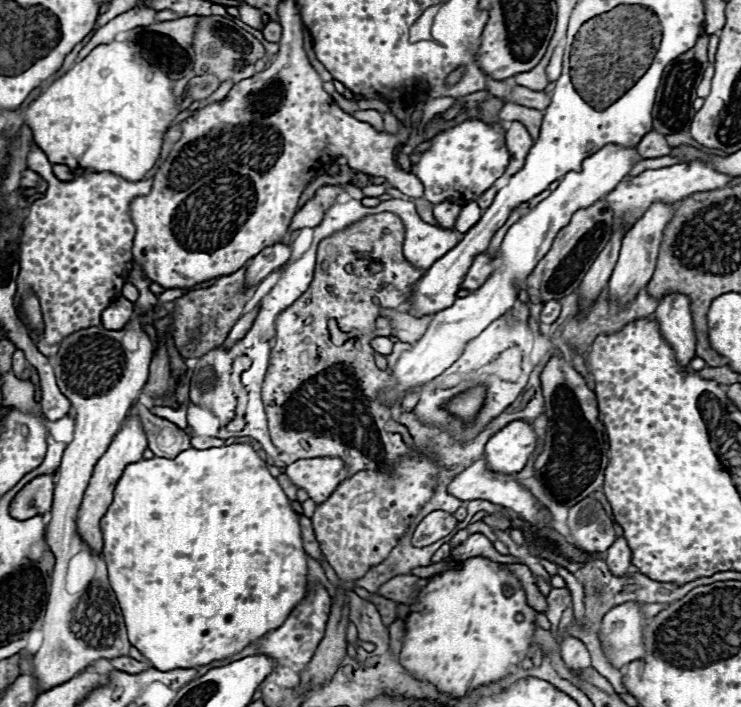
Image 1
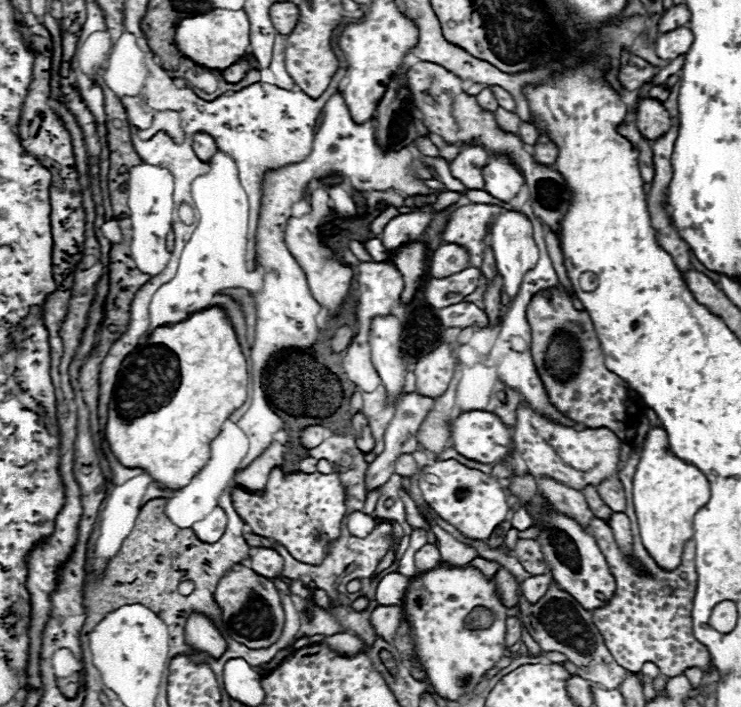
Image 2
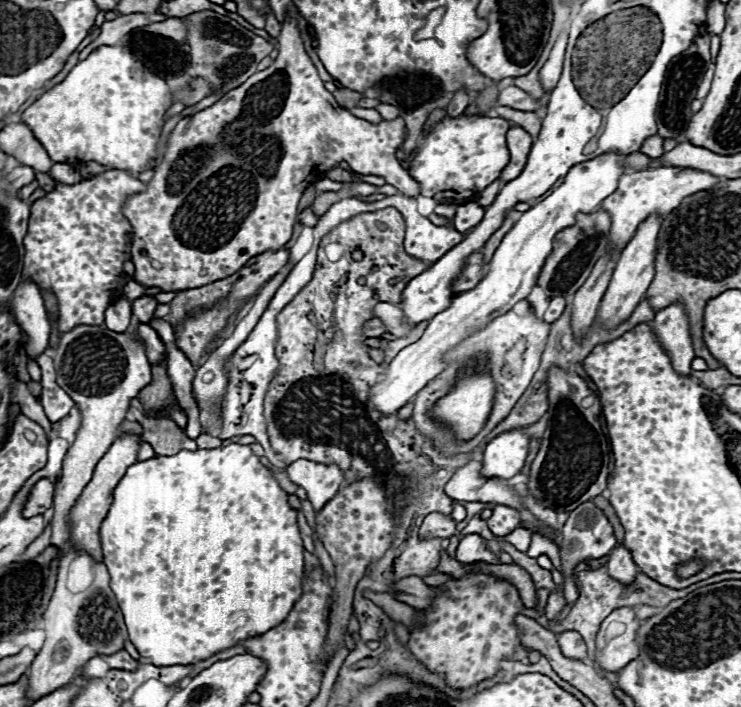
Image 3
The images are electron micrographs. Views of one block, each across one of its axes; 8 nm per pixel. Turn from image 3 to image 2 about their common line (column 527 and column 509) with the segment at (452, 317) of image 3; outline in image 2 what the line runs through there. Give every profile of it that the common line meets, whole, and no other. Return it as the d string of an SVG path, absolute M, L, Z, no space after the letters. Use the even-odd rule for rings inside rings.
M506 210L504 214L496 216L496 220L492 224L492 232L490 232L490 248L492 248L492 254L496 258L498 274L502 276L502 288L510 298L514 298L522 286L524 274L528 270L532 270L538 262L538 246L532 238L530 220L516 210Z

